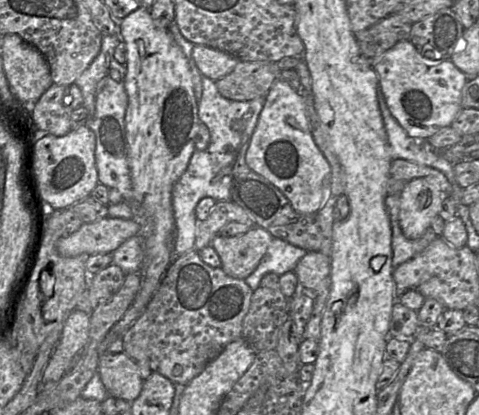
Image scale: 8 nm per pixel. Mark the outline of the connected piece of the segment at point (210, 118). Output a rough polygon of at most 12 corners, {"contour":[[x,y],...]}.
{"contour":[[202,75],[210,144],[172,189],[174,256],[195,247],[195,208],[230,201],[265,97],[234,101]]}

